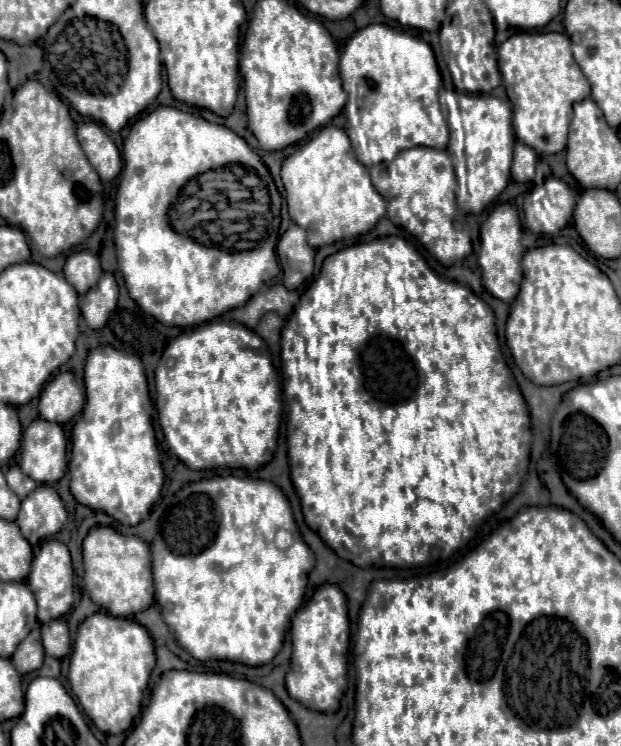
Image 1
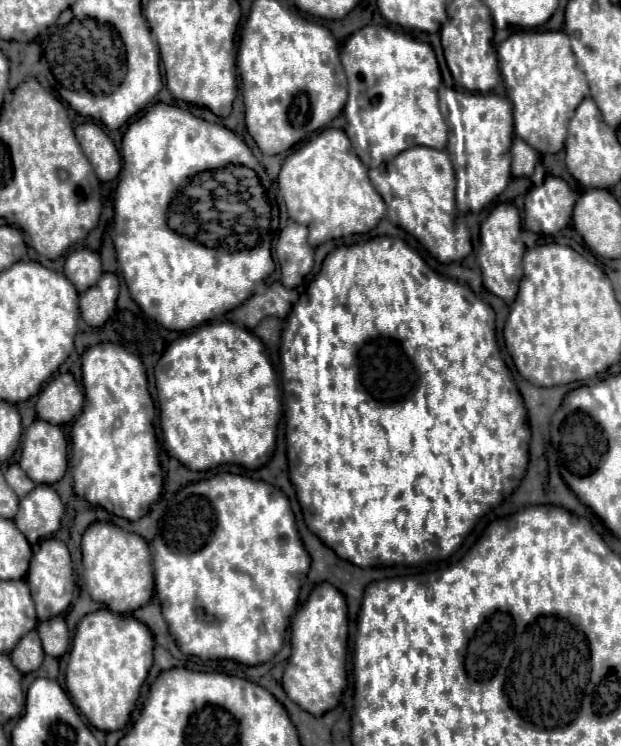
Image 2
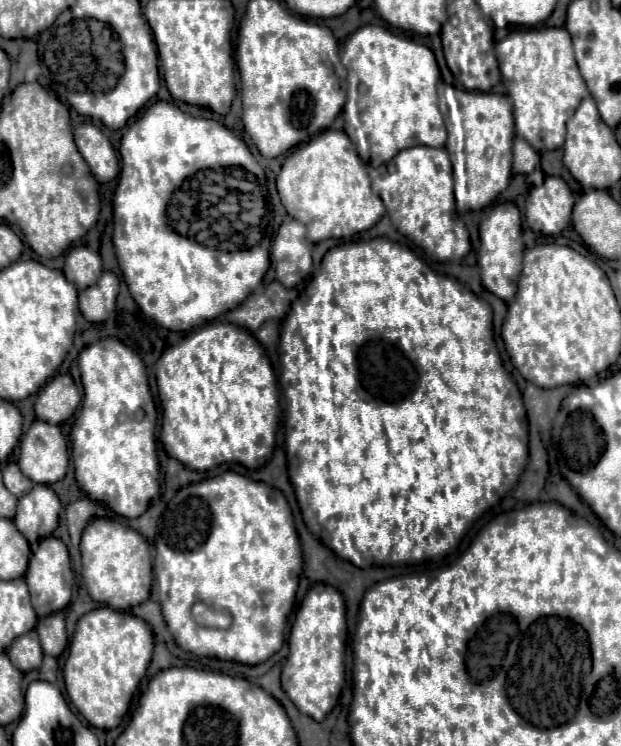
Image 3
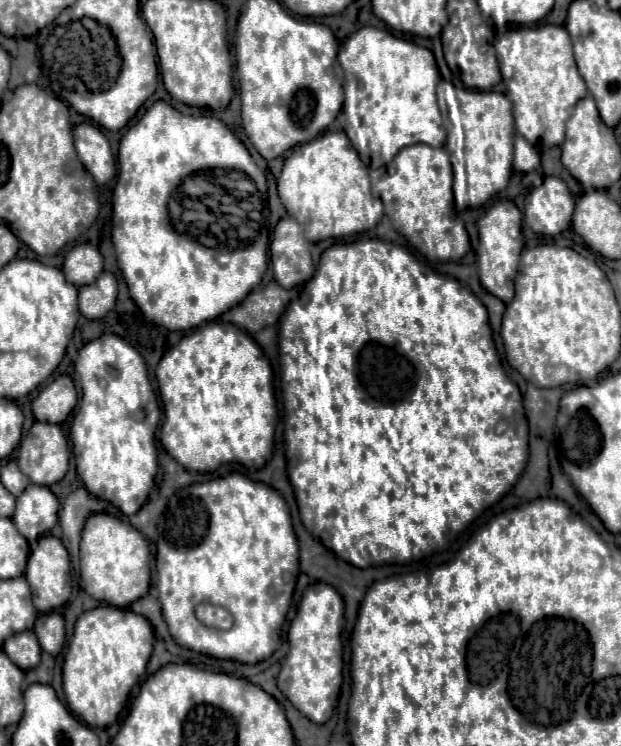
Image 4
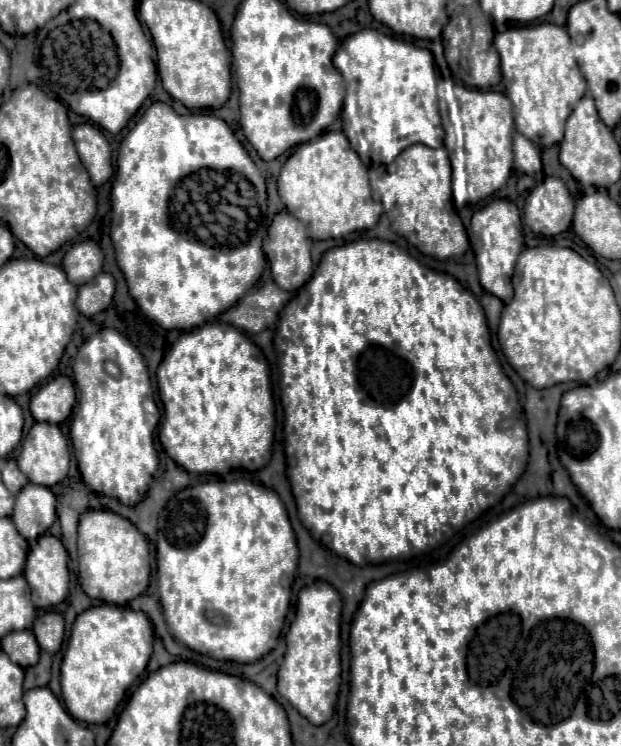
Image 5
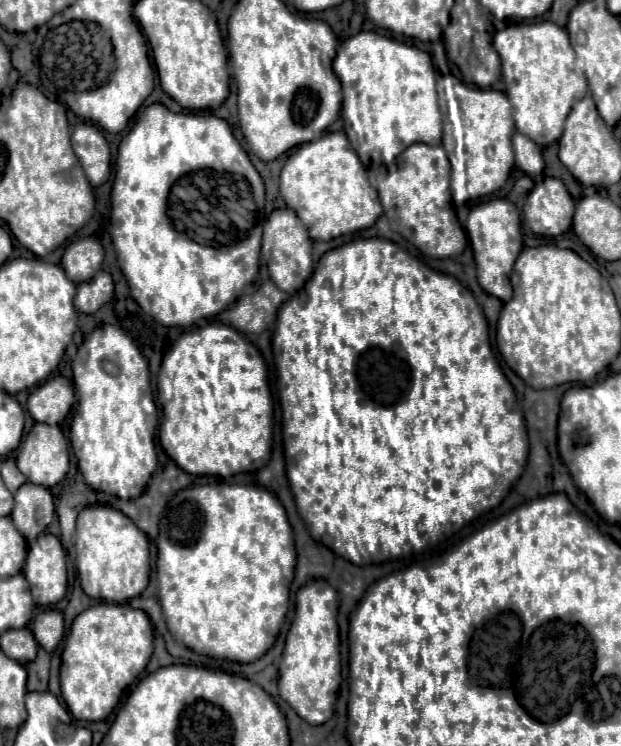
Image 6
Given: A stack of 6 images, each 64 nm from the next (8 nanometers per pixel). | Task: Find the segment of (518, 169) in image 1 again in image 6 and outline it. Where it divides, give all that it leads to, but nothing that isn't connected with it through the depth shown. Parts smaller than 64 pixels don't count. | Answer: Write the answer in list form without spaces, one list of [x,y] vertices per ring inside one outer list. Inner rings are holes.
[[[516,132],[512,138],[514,144],[514,154],[516,154],[516,166],[524,170],[528,176],[538,176],[544,170],[544,160],[542,160],[542,148],[528,140],[528,136]]]

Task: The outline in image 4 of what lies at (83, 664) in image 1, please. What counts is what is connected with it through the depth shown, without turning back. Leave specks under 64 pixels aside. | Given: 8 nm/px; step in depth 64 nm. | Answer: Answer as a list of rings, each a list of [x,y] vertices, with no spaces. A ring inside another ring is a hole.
[[[98,606],[84,612],[76,620],[74,636],[62,664],[62,686],[68,708],[88,726],[106,728],[114,724],[132,686],[146,670],[152,644],[154,630],[150,622],[130,608]]]

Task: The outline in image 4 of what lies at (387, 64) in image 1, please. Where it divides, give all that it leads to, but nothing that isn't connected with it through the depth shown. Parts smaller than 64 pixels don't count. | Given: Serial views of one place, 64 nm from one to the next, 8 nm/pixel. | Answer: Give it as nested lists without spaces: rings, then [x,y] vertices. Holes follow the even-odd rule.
[[[364,26],[341,43],[338,62],[346,74],[344,76],[346,100],[342,108],[342,126],[354,150],[358,152],[360,160],[368,168],[380,168],[392,162],[392,158],[410,144],[422,142],[434,148],[444,146],[446,130],[442,128],[442,116],[436,104],[436,84],[438,84],[440,74],[436,68],[436,60],[428,48],[396,38],[386,30]]]

